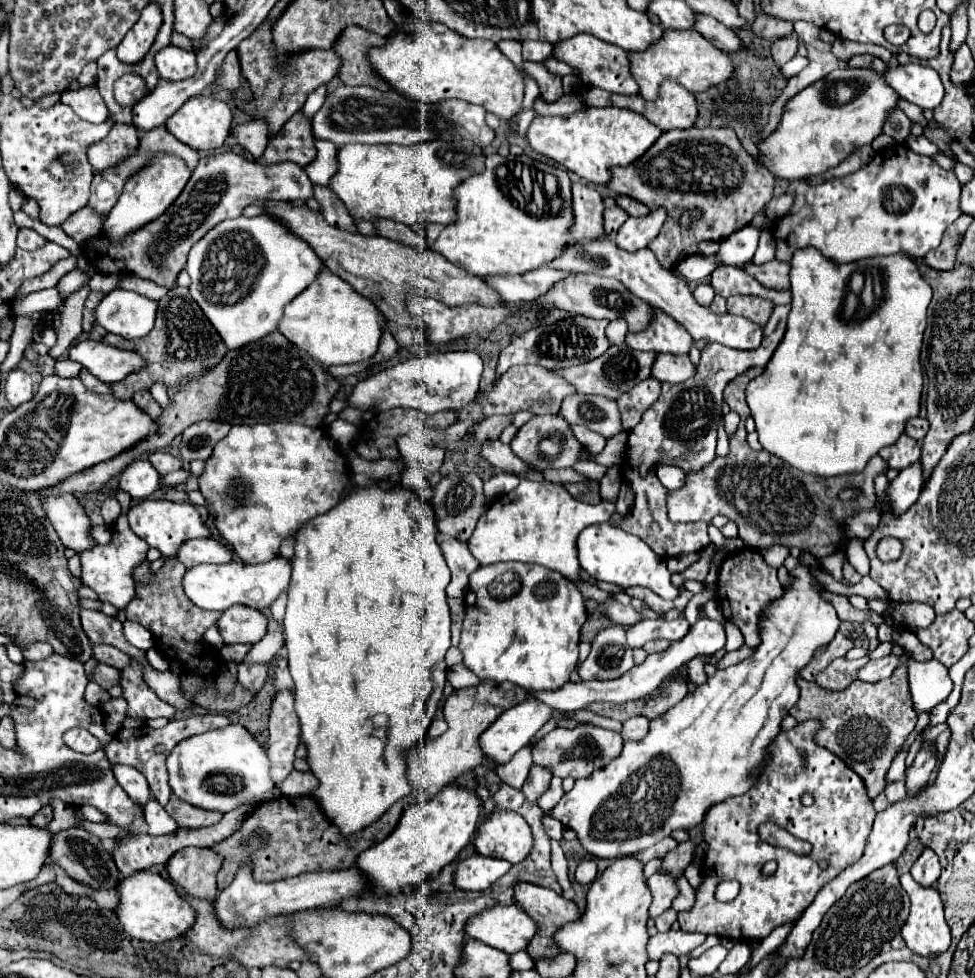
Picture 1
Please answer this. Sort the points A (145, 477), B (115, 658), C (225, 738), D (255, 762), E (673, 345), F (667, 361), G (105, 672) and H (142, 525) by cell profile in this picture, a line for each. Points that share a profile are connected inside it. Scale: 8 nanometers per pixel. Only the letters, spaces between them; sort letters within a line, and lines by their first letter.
A
B
C D
E
F
G
H

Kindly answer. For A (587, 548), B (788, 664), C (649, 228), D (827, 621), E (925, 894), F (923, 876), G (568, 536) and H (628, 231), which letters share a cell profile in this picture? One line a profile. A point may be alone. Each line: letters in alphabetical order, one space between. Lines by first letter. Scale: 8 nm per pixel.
A
B D
C H
E
F
G

